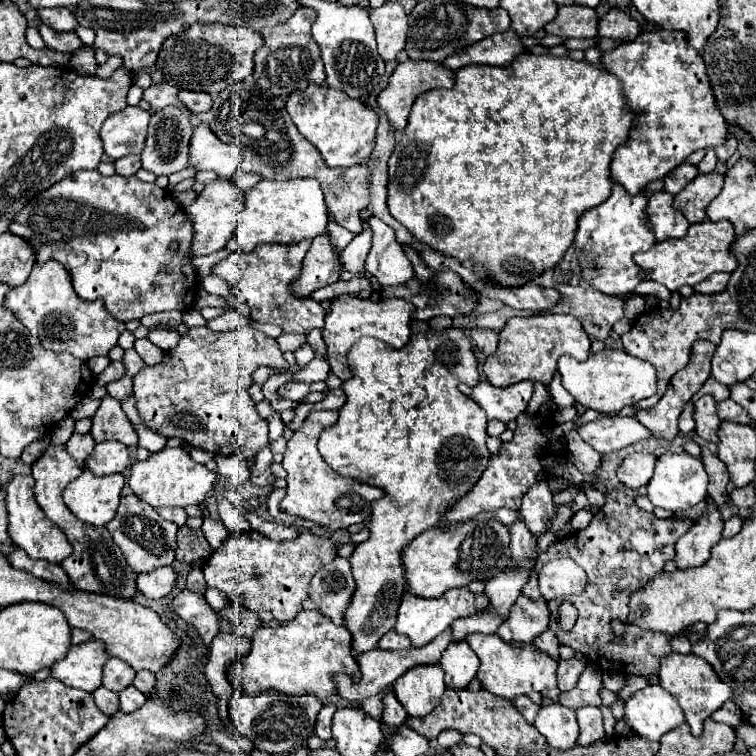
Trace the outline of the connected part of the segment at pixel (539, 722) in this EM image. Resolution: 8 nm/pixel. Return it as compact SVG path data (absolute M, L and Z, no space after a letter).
M561 704L541 706L541 710L535 718L535 728L557 750L573 748L577 742L577 736L579 736L575 712Z

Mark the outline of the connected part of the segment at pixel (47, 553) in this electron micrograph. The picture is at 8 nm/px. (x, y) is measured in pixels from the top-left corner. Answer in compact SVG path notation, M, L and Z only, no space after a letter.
M17 474L7 484L1 484L1 488L5 488L9 538L15 542L15 546L25 550L31 558L41 558L41 560L49 560L49 562L61 564L71 554L73 546L69 544L65 532L61 532L61 528L57 528L57 524L53 524L43 514L43 510L37 506L35 496L33 496L33 476Z

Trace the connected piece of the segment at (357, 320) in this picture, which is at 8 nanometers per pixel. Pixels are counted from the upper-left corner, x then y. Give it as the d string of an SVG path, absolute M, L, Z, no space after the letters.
M343 294L331 302L331 312L325 316L325 328L323 328L323 342L327 346L327 362L331 366L331 372L337 374L341 380L351 378L349 366L347 366L347 352L353 346L353 342L365 334L371 334L377 340L383 340L385 344L393 348L403 348L409 342L409 322L411 322L413 304L405 298L389 298L383 302L371 302L361 300L357 296Z

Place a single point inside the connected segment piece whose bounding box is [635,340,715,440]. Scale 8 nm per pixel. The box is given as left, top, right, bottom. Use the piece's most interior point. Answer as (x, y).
(661, 420)

